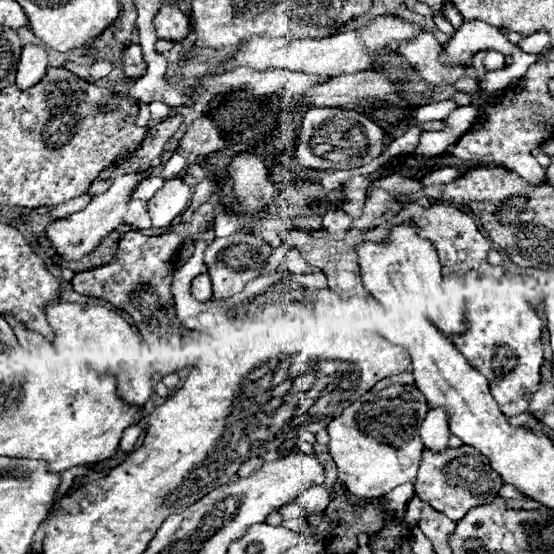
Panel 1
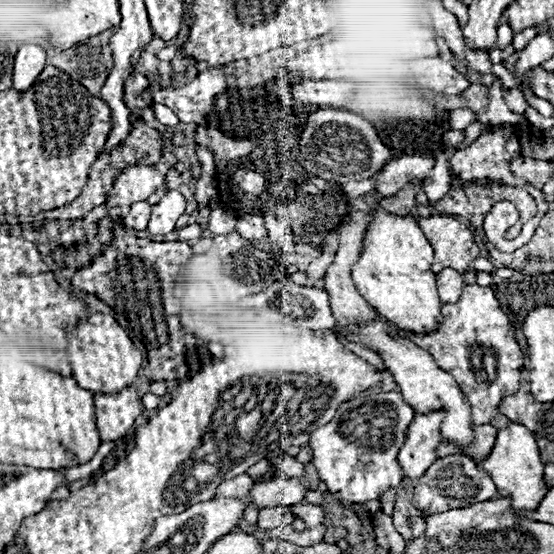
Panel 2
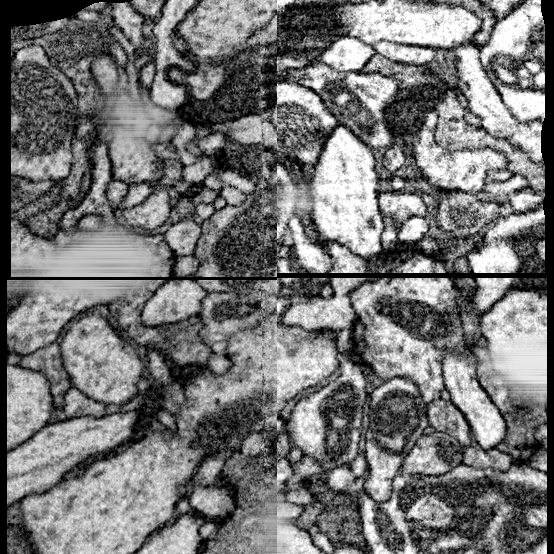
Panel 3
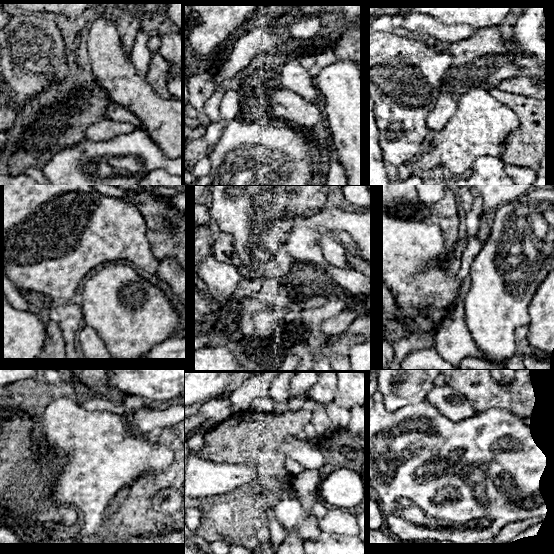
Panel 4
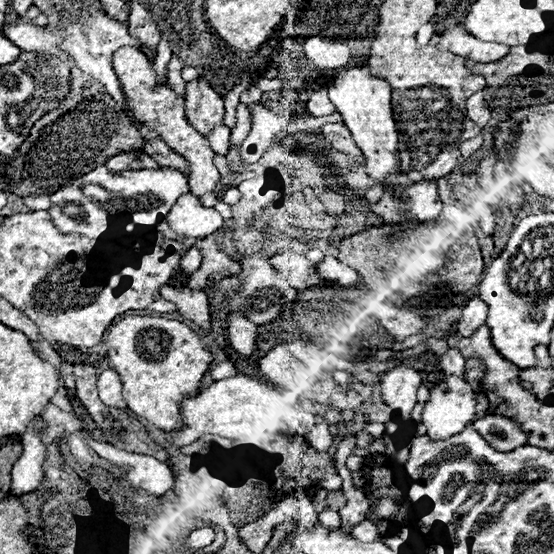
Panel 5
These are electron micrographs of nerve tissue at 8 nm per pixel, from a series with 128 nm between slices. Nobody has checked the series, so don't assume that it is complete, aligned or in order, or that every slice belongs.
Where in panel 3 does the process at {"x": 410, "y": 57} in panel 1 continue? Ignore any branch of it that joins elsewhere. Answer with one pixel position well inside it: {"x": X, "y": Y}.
{"x": 420, "y": 56}

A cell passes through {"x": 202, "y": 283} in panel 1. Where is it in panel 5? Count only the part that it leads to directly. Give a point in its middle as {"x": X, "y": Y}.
{"x": 241, "y": 333}

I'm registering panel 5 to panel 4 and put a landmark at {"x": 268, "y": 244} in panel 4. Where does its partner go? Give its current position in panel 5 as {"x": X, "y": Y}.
{"x": 279, "y": 280}

